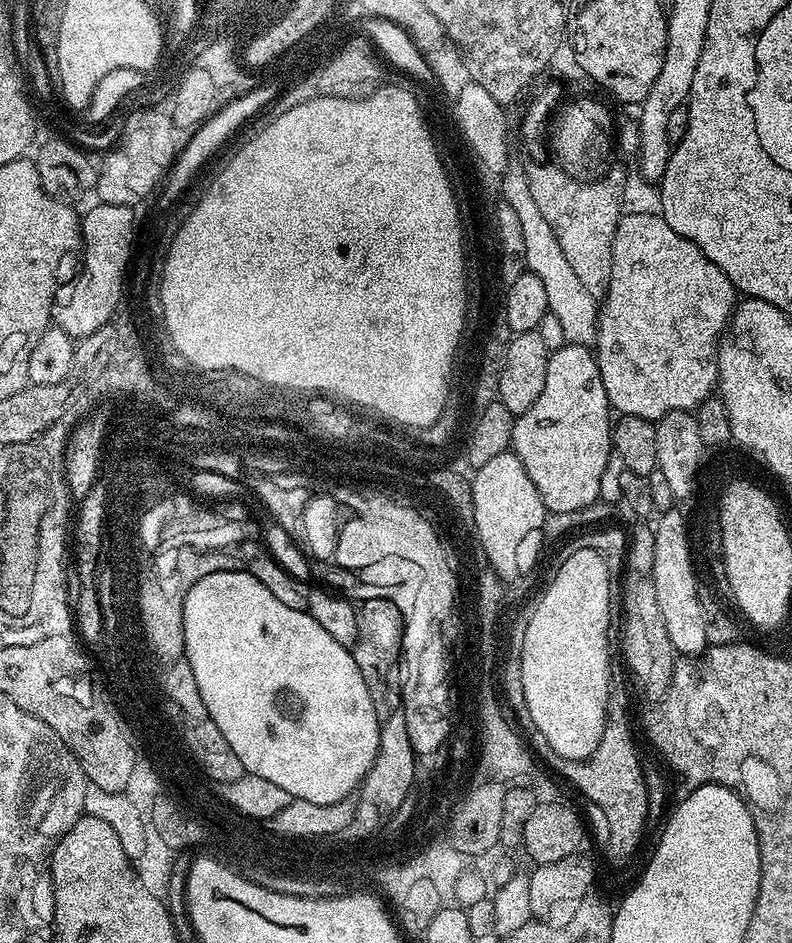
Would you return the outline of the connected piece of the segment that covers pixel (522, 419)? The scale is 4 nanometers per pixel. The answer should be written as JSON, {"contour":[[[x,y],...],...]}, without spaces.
{"contour":[[[587,344],[564,345],[551,353],[542,394],[530,410],[515,417],[511,451],[516,453],[548,512],[573,512],[600,500],[602,470],[614,455],[614,412],[602,386],[595,351]]]}

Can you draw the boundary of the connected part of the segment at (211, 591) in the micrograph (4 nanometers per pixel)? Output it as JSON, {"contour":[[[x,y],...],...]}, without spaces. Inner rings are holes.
{"contour":[[[248,570],[210,573],[202,578],[201,583],[188,588],[184,602],[184,650],[190,664],[190,678],[197,683],[200,691],[199,699],[204,702],[214,726],[218,726],[218,730],[222,730],[222,735],[226,737],[226,742],[230,742],[230,749],[238,754],[238,762],[247,762],[248,768],[268,775],[275,784],[290,794],[293,801],[333,804],[349,799],[360,788],[362,779],[371,770],[378,754],[382,720],[380,716],[376,717],[377,701],[370,694],[350,648],[335,641],[308,610],[294,610],[286,606],[286,602],[278,602],[278,598],[274,598],[274,594],[266,590],[264,580],[251,576],[252,574]]]}

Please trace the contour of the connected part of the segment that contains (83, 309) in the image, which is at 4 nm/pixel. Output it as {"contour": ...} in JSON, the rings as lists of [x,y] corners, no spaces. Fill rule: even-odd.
{"contour":[[[93,204],[80,222],[83,264],[87,272],[73,293],[61,286],[52,299],[52,324],[73,338],[95,337],[110,324],[118,302],[125,295],[124,275],[132,260],[132,235],[136,232],[136,216],[132,212],[135,211],[127,204]]]}

